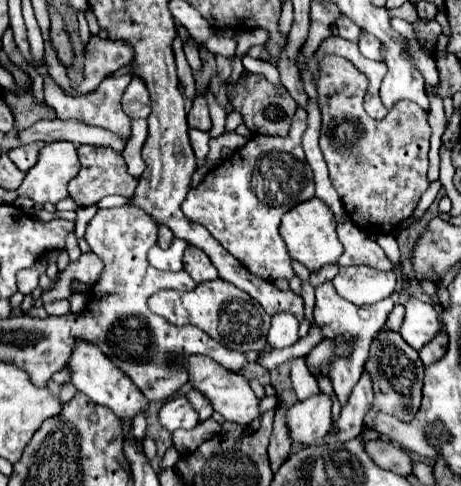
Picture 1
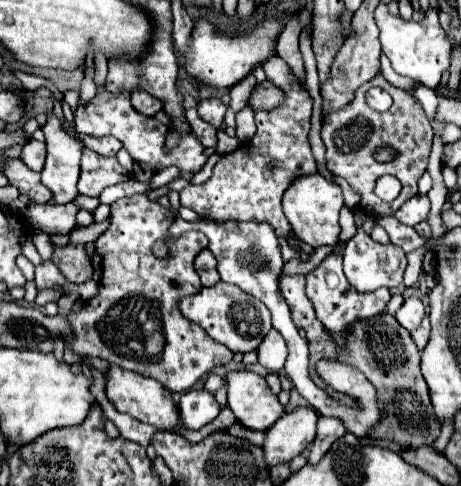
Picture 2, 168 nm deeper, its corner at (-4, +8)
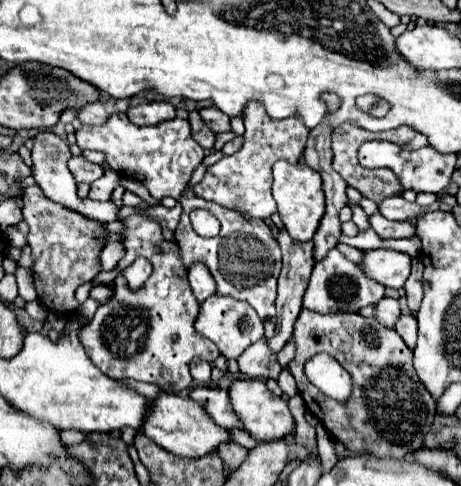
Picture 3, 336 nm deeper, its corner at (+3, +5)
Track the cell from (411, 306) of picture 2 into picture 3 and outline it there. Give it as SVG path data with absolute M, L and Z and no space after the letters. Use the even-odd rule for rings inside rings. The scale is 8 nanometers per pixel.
M382 299L380 303L376 303L376 319L384 325L384 327L394 327L396 321L400 319L402 311L400 311L400 303L398 299Z

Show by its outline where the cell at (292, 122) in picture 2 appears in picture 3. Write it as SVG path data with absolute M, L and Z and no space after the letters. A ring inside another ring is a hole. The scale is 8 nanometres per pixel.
M250 101L244 107L242 119L246 125L242 149L234 155L222 157L218 163L208 167L202 183L198 183L194 187L194 193L196 193L196 197L214 201L226 209L238 211L252 219L270 219L276 213L276 205L274 205L274 199L270 193L272 165L280 159L284 159L288 163L298 163L302 159L310 129L298 117L288 117L288 119L268 117L264 105L258 101L254 101L254 103Z

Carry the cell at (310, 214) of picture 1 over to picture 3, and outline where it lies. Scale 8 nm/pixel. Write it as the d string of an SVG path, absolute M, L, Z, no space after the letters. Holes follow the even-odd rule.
M276 163L274 167L274 185L272 185L272 195L278 203L278 215L284 221L284 227L288 235L300 243L310 241L314 233L318 231L318 225L326 213L326 199L324 199L324 189L322 189L322 177L308 169L304 163L290 165L290 163Z

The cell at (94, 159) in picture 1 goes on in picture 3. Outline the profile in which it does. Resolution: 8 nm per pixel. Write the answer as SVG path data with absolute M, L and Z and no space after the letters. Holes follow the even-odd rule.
M82 155L80 157L72 157L70 163L68 163L68 167L70 167L70 173L74 175L76 183L94 183L104 173L102 167L86 161Z

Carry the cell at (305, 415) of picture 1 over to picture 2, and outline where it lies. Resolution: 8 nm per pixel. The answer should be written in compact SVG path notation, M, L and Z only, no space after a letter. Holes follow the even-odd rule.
M297 408L279 422L275 422L265 432L263 456L267 460L267 468L291 462L297 454L305 450L315 440L319 414L313 408Z

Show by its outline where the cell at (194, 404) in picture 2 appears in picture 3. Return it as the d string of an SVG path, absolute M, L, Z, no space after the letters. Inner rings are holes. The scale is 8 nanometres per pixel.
M200 385L200 387L194 387L190 391L190 399L200 403L204 407L204 411L208 413L208 417L224 427L224 429L230 429L230 427L240 427L240 421L236 419L230 403L228 403L228 389L222 389L222 387L206 387L206 385Z

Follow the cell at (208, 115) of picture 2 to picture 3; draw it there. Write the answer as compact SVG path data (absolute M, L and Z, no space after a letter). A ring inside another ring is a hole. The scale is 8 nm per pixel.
M204 107L198 111L202 121L214 131L214 133L224 133L230 131L230 117L222 113L218 107Z

